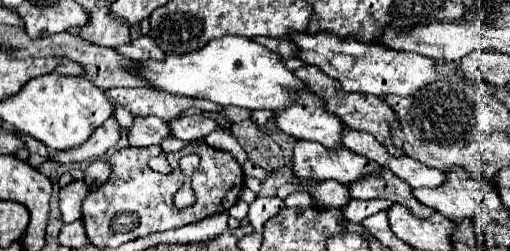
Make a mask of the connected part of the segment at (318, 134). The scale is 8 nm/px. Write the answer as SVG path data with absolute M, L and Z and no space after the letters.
M305 94L299 102L295 102L295 106L275 112L275 122L279 130L295 136L297 140L313 140L333 150L335 146L343 146L343 142L339 142L339 134L345 126L315 94Z

